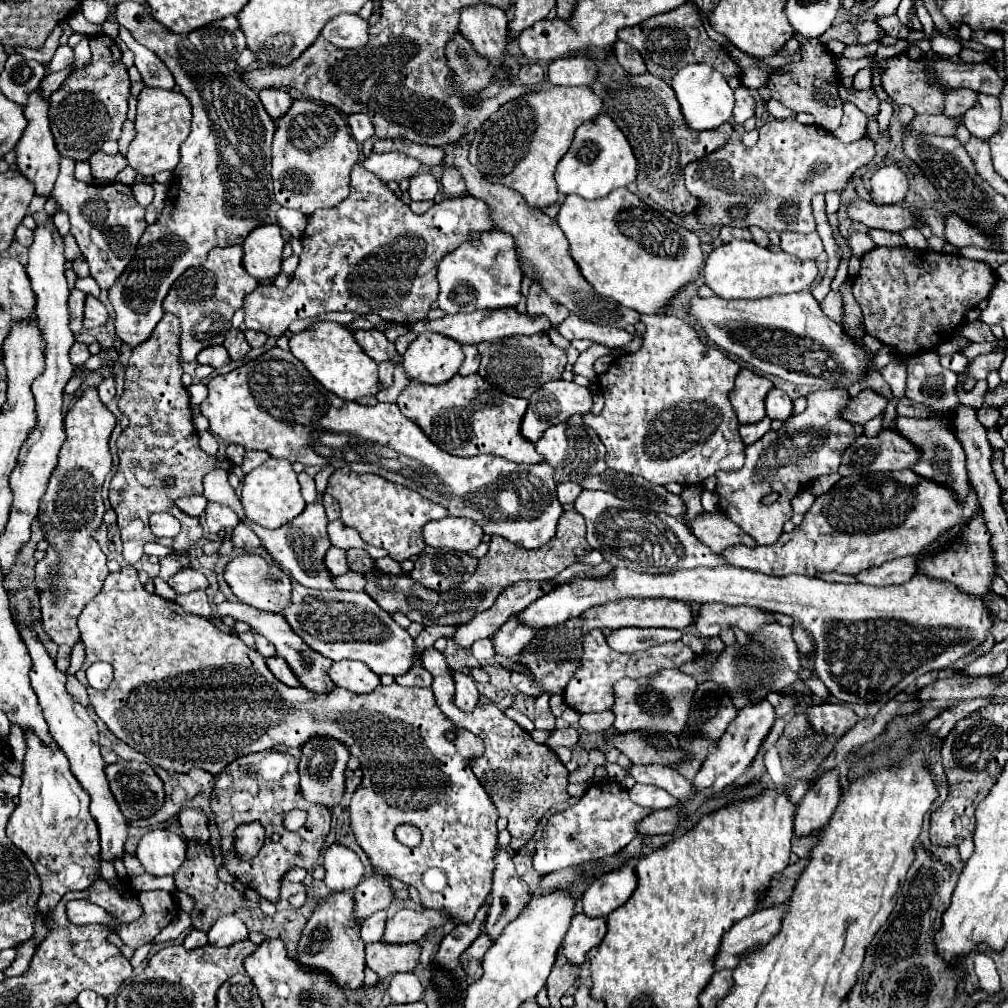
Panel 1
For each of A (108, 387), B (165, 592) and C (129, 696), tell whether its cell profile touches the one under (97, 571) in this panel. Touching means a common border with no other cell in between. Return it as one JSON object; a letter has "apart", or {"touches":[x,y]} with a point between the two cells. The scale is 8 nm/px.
{"A":{"touches":[99,397]},"B":"apart","C":{"touches":[88,603]}}

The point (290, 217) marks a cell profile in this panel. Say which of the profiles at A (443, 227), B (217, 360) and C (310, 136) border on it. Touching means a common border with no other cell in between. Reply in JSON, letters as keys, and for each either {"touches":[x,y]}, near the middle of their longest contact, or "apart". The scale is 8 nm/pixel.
{"A":{"touches":[305,227]},"B":"apart","C":{"touches":[294,210]}}

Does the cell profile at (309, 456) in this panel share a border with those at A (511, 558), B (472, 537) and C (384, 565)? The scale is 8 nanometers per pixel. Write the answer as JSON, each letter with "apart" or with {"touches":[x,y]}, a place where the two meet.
{"A":{"touches":[525,546]},"B":{"touches":[469,518]},"C":"apart"}

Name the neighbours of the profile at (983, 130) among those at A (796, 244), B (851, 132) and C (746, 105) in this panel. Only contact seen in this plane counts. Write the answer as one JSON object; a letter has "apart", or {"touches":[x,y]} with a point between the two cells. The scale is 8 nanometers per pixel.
{"A":"apart","B":"apart","C":"apart"}

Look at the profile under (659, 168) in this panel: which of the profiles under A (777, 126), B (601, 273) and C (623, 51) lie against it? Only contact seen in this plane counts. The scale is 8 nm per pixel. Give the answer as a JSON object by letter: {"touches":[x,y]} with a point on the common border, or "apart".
{"A":{"touches":[684,175]},"B":{"touches":[643,199]},"C":{"touches":[637,74]}}

